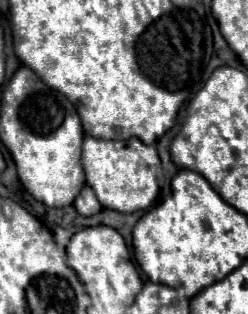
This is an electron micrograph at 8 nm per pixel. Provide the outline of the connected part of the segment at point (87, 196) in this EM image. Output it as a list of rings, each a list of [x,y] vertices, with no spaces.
[[[84,186],[82,192],[76,196],[74,208],[76,208],[78,214],[82,214],[82,216],[92,216],[92,214],[98,214],[98,212],[102,210],[102,206],[100,206],[100,202],[96,200],[96,194],[92,192],[90,186]]]

